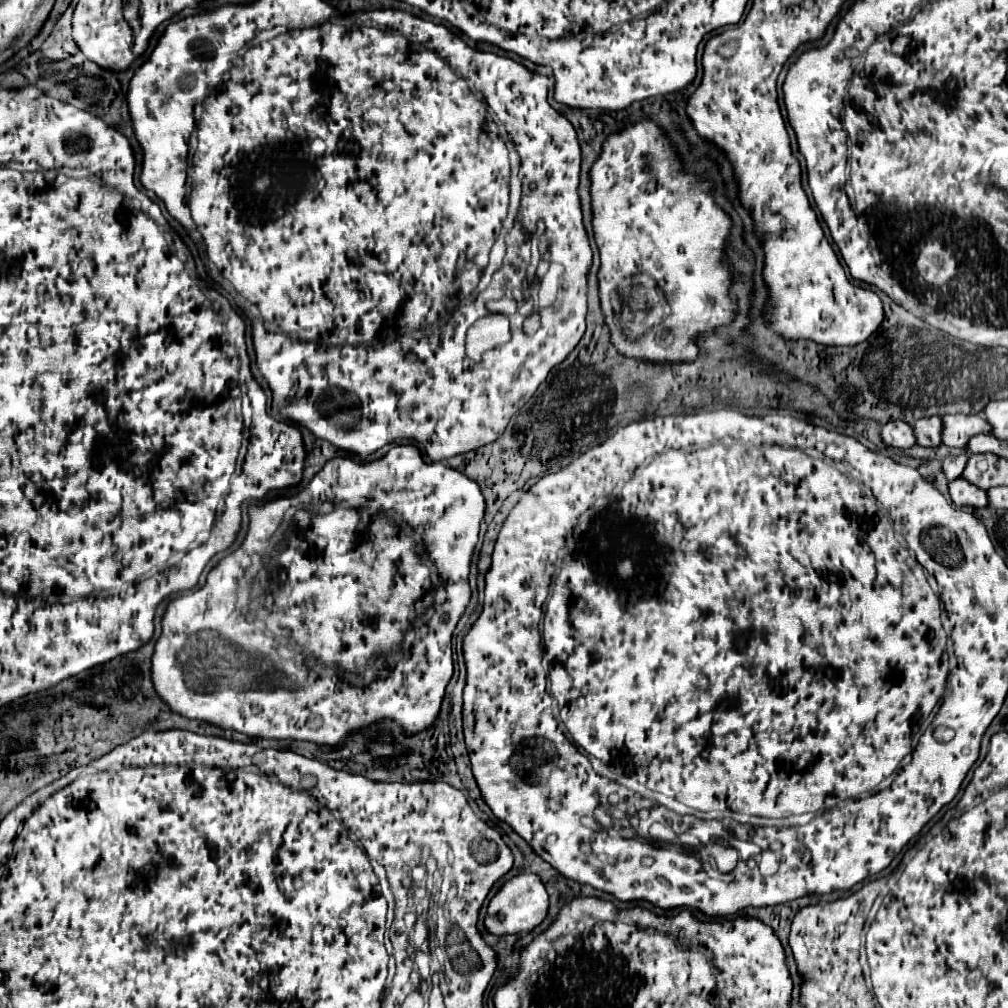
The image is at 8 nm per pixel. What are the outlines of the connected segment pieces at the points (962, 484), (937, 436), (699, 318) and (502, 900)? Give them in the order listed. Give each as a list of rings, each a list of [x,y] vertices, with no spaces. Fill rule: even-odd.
[[[961,477],[949,481],[949,495],[957,507],[987,507],[985,491],[977,489],[975,485],[969,485],[969,481]]]
[[[927,417],[913,423],[913,435],[921,447],[937,447],[941,443],[941,419]]]
[[[639,121],[635,125],[625,127],[621,133],[611,135],[603,145],[603,153],[599,155],[599,159],[591,169],[592,225],[596,243],[601,251],[599,296],[607,325],[611,327],[611,341],[613,345],[617,345],[617,349],[621,349],[621,353],[629,357],[653,361],[653,363],[693,361],[699,353],[693,335],[709,331],[717,325],[729,323],[735,313],[735,301],[727,295],[731,287],[733,267],[723,261],[723,247],[727,243],[731,219],[715,205],[709,193],[711,183],[701,181],[699,177],[693,179],[691,175],[683,175],[681,163],[673,155],[675,155],[675,149],[665,139],[663,131],[651,121]],[[637,273],[649,273],[655,279],[671,311],[663,319],[663,323],[651,327],[645,335],[631,341],[625,337],[625,331],[619,323],[619,315],[613,309],[613,293],[617,293],[623,277],[637,275]]]
[[[519,873],[505,881],[497,895],[489,901],[487,917],[485,917],[485,929],[493,935],[507,935],[507,933],[527,933],[535,929],[541,919],[547,915],[549,907],[549,895],[541,883],[541,879],[535,873]]]

